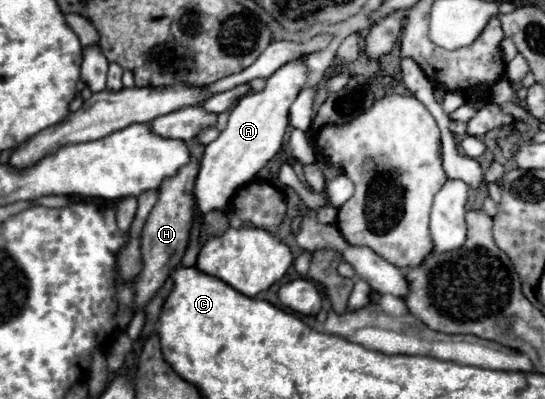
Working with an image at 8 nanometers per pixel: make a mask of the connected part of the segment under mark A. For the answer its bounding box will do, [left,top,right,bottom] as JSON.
[194,60,306,216]

